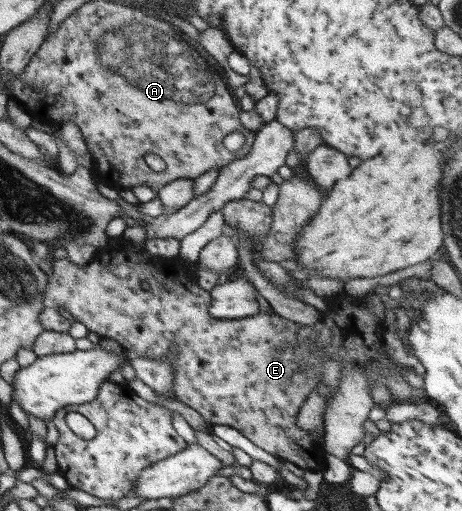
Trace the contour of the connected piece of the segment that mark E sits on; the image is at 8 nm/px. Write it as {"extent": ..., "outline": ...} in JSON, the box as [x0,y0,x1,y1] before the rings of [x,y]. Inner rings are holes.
{"extent":[39,238,400,472],"outline":[[[110,238],[110,239],[109,239],[109,240],[108,240],[108,243],[107,243],[107,244],[106,244],[106,245],[105,245],[105,246],[104,246],[104,247],[102,247],[102,248],[98,248],[98,252],[97,252],[97,253],[96,253],[96,255],[95,255],[95,257],[94,257],[94,258],[93,258],[93,259],[92,259],[92,260],[91,260],[91,261],[90,261],[90,263],[89,263],[89,264],[87,264],[87,265],[86,265],[86,266],[85,266],[85,267],[79,267],[79,266],[78,266],[78,265],[74,265],[74,263],[72,263],[72,262],[71,262],[71,261],[70,261],[70,259],[68,259],[68,257],[67,257],[67,258],[60,258],[60,259],[52,259],[52,267],[53,267],[53,272],[52,272],[52,274],[50,274],[50,276],[48,276],[48,283],[46,283],[46,288],[45,288],[45,293],[44,293],[44,298],[43,298],[43,299],[44,299],[44,302],[45,302],[45,307],[44,307],[44,308],[43,308],[43,309],[42,309],[42,312],[41,312],[41,313],[40,313],[40,316],[39,316],[39,319],[40,319],[40,320],[41,320],[41,324],[42,324],[42,325],[44,325],[44,326],[45,326],[45,330],[46,330],[46,331],[54,331],[54,332],[65,332],[65,333],[68,333],[68,332],[69,332],[69,330],[70,330],[70,321],[69,321],[69,320],[68,320],[68,319],[66,319],[66,318],[65,318],[65,317],[62,317],[62,316],[61,316],[61,315],[60,315],[60,313],[59,313],[59,310],[60,310],[60,308],[64,308],[64,310],[66,310],[66,312],[70,312],[70,314],[71,314],[71,315],[72,315],[72,316],[73,316],[73,317],[74,317],[74,318],[76,318],[76,320],[78,320],[78,321],[80,321],[80,322],[82,322],[82,324],[84,324],[84,326],[86,326],[86,328],[87,328],[87,330],[88,330],[88,331],[89,331],[89,332],[95,332],[95,333],[96,333],[96,334],[98,334],[98,336],[100,336],[100,337],[108,337],[108,338],[113,338],[113,339],[114,339],[114,340],[116,340],[116,342],[118,342],[118,344],[120,344],[120,346],[121,346],[121,347],[122,347],[122,348],[124,348],[124,349],[126,349],[126,350],[128,350],[128,352],[130,352],[130,353],[131,353],[131,354],[132,354],[132,356],[138,356],[138,357],[142,357],[142,358],[145,358],[145,359],[159,359],[159,358],[160,358],[160,357],[163,357],[163,356],[164,356],[164,355],[165,355],[165,354],[166,354],[166,353],[167,353],[167,352],[168,352],[168,351],[169,351],[169,347],[171,347],[171,346],[172,346],[172,345],[174,345],[174,346],[175,346],[175,347],[176,347],[176,348],[177,348],[177,349],[178,349],[178,350],[179,350],[179,354],[177,354],[177,357],[176,357],[176,358],[175,358],[175,362],[173,362],[173,367],[174,367],[174,370],[175,370],[175,377],[174,377],[174,380],[173,380],[173,383],[172,383],[172,388],[171,388],[171,396],[172,396],[172,398],[174,398],[174,399],[175,399],[175,400],[180,400],[180,402],[184,402],[184,404],[187,404],[187,405],[188,405],[188,406],[190,406],[190,408],[194,408],[194,410],[197,410],[197,411],[198,411],[198,412],[199,412],[199,413],[200,413],[200,414],[201,414],[201,415],[202,415],[202,416],[203,416],[203,417],[204,417],[204,418],[205,418],[205,419],[206,419],[206,422],[208,422],[208,424],[213,424],[213,425],[226,425],[226,426],[229,426],[229,427],[232,427],[232,428],[235,428],[235,429],[236,429],[236,430],[238,430],[238,432],[241,432],[241,433],[242,433],[242,434],[243,434],[243,435],[244,435],[244,436],[245,436],[245,437],[246,437],[246,438],[248,438],[248,440],[251,440],[251,441],[252,441],[252,442],[253,442],[253,443],[254,443],[254,444],[255,444],[255,445],[256,445],[256,446],[259,446],[259,447],[260,447],[260,448],[262,448],[262,450],[265,450],[265,451],[266,451],[266,452],[269,452],[269,453],[270,453],[270,454],[273,454],[273,455],[274,455],[274,456],[276,456],[276,457],[279,457],[279,458],[280,458],[280,459],[283,459],[283,460],[284,460],[284,461],[285,461],[285,462],[287,462],[287,463],[288,463],[288,464],[289,464],[289,465],[291,465],[291,466],[292,466],[292,467],[293,467],[293,468],[294,468],[294,469],[295,469],[295,470],[297,470],[297,471],[298,471],[298,472],[301,472],[301,471],[305,471],[305,470],[312,470],[312,471],[316,471],[316,470],[319,470],[319,469],[321,469],[321,470],[322,470],[322,465],[323,465],[323,453],[324,453],[324,452],[325,452],[325,451],[324,451],[324,450],[323,450],[323,447],[322,447],[322,442],[317,442],[317,438],[313,438],[313,436],[311,436],[311,434],[309,434],[309,432],[308,432],[308,431],[307,431],[307,430],[304,430],[304,429],[302,429],[302,428],[301,428],[301,427],[299,427],[299,426],[298,426],[298,417],[297,417],[297,416],[296,416],[296,415],[297,415],[297,414],[298,414],[298,411],[299,411],[299,408],[300,408],[300,407],[301,407],[301,406],[302,406],[302,405],[303,405],[303,402],[306,402],[306,399],[307,399],[307,396],[308,396],[308,395],[309,395],[309,394],[310,394],[310,393],[311,393],[311,392],[312,392],[312,391],[313,391],[313,390],[314,390],[314,389],[315,389],[315,388],[316,388],[316,387],[317,387],[317,384],[318,384],[318,382],[320,382],[320,381],[322,381],[322,382],[326,382],[326,384],[328,384],[328,386],[330,386],[330,393],[329,393],[329,396],[327,396],[327,406],[328,406],[328,405],[329,405],[329,400],[330,400],[330,399],[331,399],[331,398],[332,398],[332,397],[333,397],[333,394],[334,394],[334,393],[335,393],[335,392],[336,392],[336,390],[337,390],[337,388],[338,388],[338,387],[339,387],[339,378],[340,378],[340,370],[342,370],[342,369],[351,369],[351,368],[352,368],[352,367],[356,367],[356,368],[357,368],[357,369],[360,369],[360,370],[361,370],[361,371],[362,371],[362,372],[363,372],[363,373],[364,373],[364,374],[366,374],[366,376],[367,376],[367,378],[368,378],[368,380],[370,380],[370,386],[371,386],[371,388],[372,388],[372,384],[373,384],[373,379],[372,379],[372,378],[371,378],[371,377],[370,377],[370,376],[369,376],[369,375],[367,375],[367,373],[366,373],[366,372],[368,372],[368,371],[371,371],[371,369],[372,369],[372,370],[375,370],[375,372],[380,372],[380,373],[381,373],[381,374],[384,374],[384,375],[388,375],[388,374],[387,374],[387,370],[388,370],[388,368],[391,368],[391,367],[398,367],[398,368],[399,368],[399,367],[400,367],[400,366],[398,366],[398,365],[396,365],[396,364],[395,364],[395,363],[393,363],[393,362],[392,362],[392,361],[391,361],[391,360],[390,360],[390,357],[389,357],[389,356],[388,356],[388,353],[386,353],[386,349],[387,349],[387,347],[388,347],[388,346],[389,346],[389,345],[390,345],[390,341],[391,341],[391,340],[389,340],[389,344],[388,344],[388,345],[385,345],[385,344],[384,344],[384,335],[383,335],[383,333],[384,333],[384,331],[385,331],[385,330],[386,330],[386,329],[387,329],[387,327],[385,327],[385,326],[384,326],[384,325],[383,325],[383,324],[382,324],[382,323],[381,323],[381,322],[380,322],[380,321],[379,321],[379,322],[377,322],[377,320],[376,320],[376,317],[375,317],[375,316],[374,316],[374,313],[370,313],[370,311],[368,311],[368,309],[366,309],[366,300],[365,300],[365,299],[364,299],[364,297],[363,297],[363,298],[355,298],[355,297],[354,297],[354,296],[351,296],[351,295],[350,295],[350,294],[348,294],[348,293],[346,293],[346,292],[345,292],[345,291],[344,291],[344,292],[342,292],[342,293],[340,293],[340,294],[339,294],[339,295],[338,295],[338,296],[336,296],[336,297],[334,297],[334,298],[331,298],[331,299],[328,299],[328,300],[326,300],[326,302],[327,302],[327,304],[328,304],[328,309],[327,309],[327,311],[324,311],[324,312],[322,312],[322,311],[320,311],[320,312],[321,312],[321,319],[320,319],[320,320],[319,320],[319,321],[318,321],[318,322],[317,322],[317,323],[316,323],[316,324],[314,324],[314,325],[313,325],[313,326],[303,326],[303,325],[302,325],[302,324],[298,324],[298,323],[297,323],[297,322],[292,322],[292,321],[291,321],[291,320],[286,320],[286,319],[285,319],[285,318],[282,318],[282,317],[281,317],[281,316],[280,316],[280,315],[279,315],[279,314],[278,314],[278,313],[276,313],[276,312],[274,312],[274,311],[273,311],[273,309],[272,309],[272,311],[267,311],[267,312],[265,312],[265,311],[261,311],[261,310],[260,310],[260,311],[259,311],[259,313],[258,313],[258,314],[255,314],[255,315],[254,315],[254,316],[251,316],[251,317],[246,317],[246,318],[241,318],[241,319],[236,319],[236,320],[234,320],[234,321],[232,321],[232,322],[219,322],[219,321],[218,321],[218,320],[217,320],[217,318],[214,318],[214,317],[213,317],[213,316],[212,316],[212,315],[211,315],[211,314],[210,314],[210,313],[209,313],[209,308],[210,308],[210,305],[211,305],[211,294],[210,294],[210,293],[209,293],[209,292],[208,292],[208,291],[206,291],[206,290],[203,290],[203,289],[202,289],[202,288],[200,288],[200,286],[199,286],[199,284],[198,284],[198,279],[197,279],[197,277],[196,277],[196,275],[195,275],[195,273],[194,273],[194,272],[189,272],[189,270],[188,270],[188,272],[187,272],[187,266],[186,266],[186,263],[185,263],[185,262],[183,262],[183,259],[182,259],[182,257],[181,257],[181,256],[180,256],[180,255],[179,255],[179,256],[175,256],[175,257],[174,257],[174,258],[162,258],[162,257],[161,257],[161,256],[151,256],[151,254],[150,254],[150,253],[149,253],[149,252],[148,252],[148,251],[147,251],[147,249],[144,249],[144,248],[139,248],[139,247],[138,247],[138,246],[137,246],[137,245],[134,245],[134,244],[133,244],[133,243],[131,243],[131,242],[130,242],[130,241],[127,241],[127,240],[126,240],[126,239],[124,239],[124,238],[123,238],[123,244],[116,244],[116,243],[112,243],[112,242],[111,242],[111,239],[113,239],[113,238]],[[144,281],[146,281],[146,282],[148,282],[148,284],[150,284],[150,290],[148,290],[148,291],[146,291],[146,292],[144,292],[144,291],[142,291],[142,290],[141,290],[141,286],[140,286],[140,283],[142,283],[142,282],[144,282]]]}

